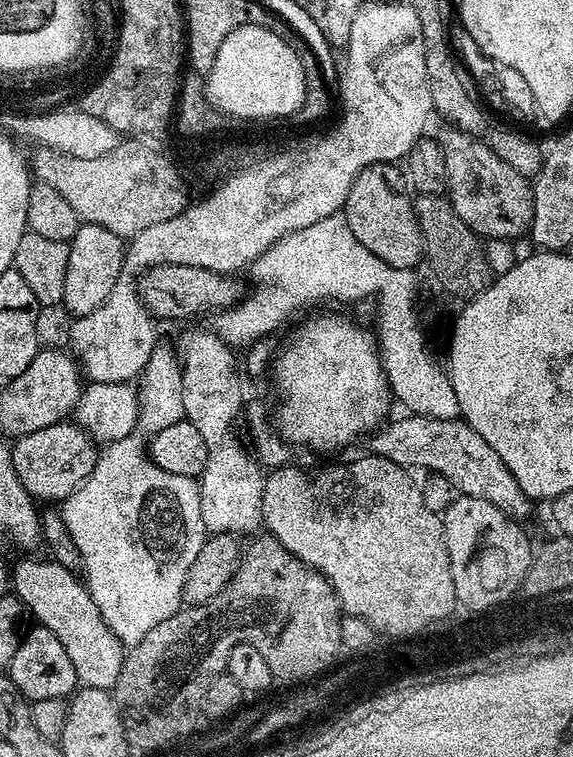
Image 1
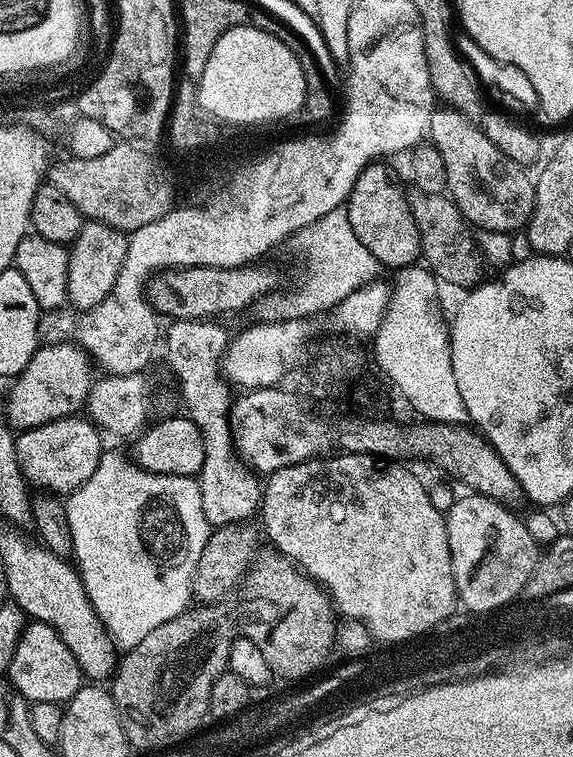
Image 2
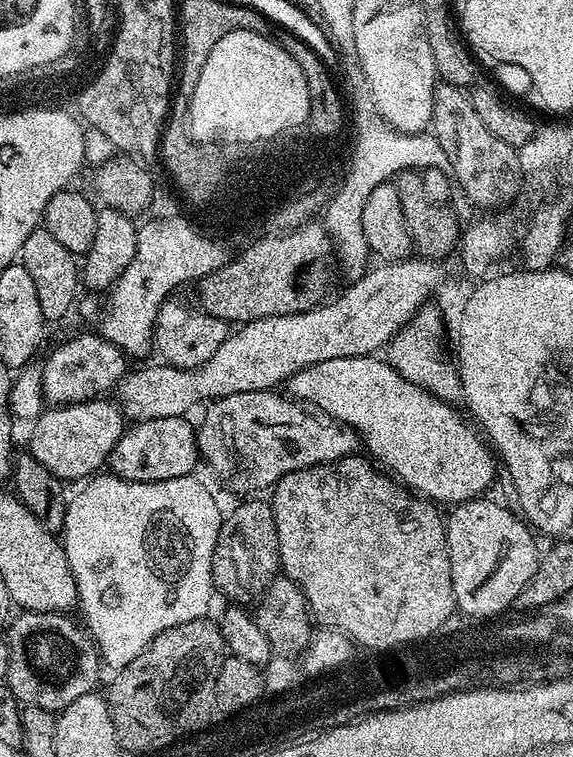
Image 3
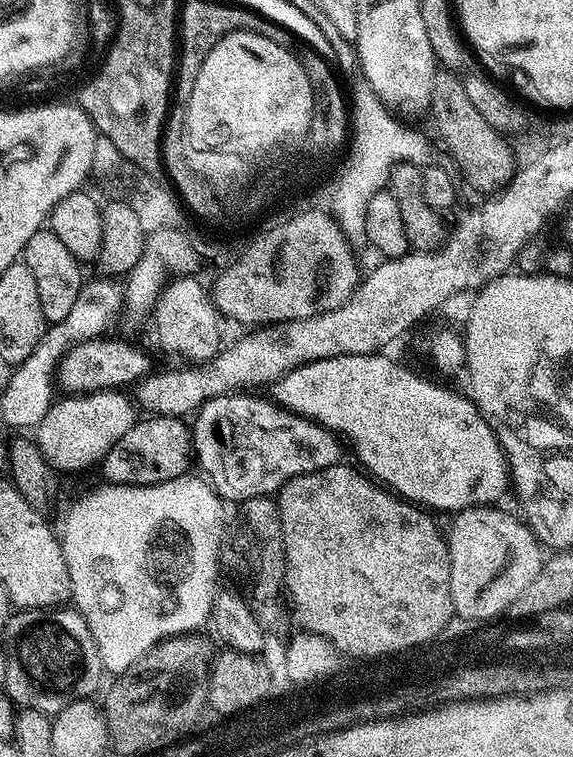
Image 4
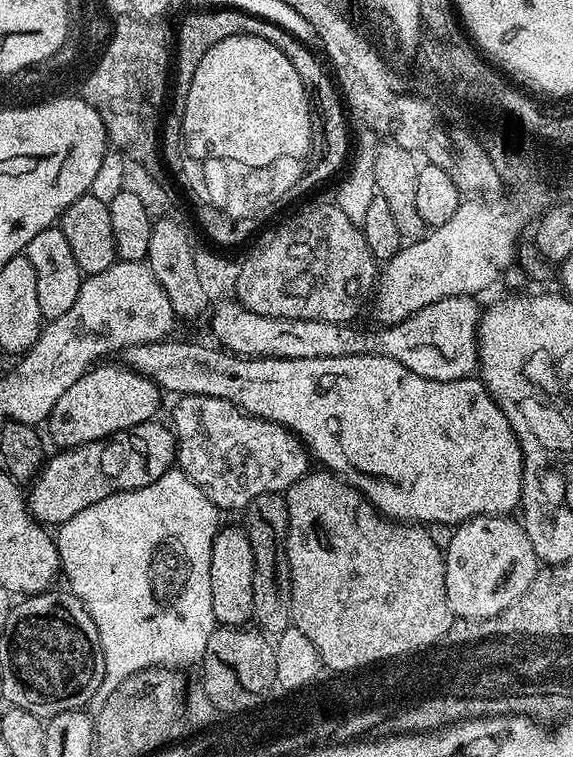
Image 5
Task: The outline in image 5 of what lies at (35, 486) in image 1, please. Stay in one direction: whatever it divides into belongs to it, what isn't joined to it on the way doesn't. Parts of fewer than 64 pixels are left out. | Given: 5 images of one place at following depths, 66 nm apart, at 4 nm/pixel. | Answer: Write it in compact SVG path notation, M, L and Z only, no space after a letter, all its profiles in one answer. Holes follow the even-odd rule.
M112 362L89 368L81 380L74 382L74 386L70 386L70 390L58 398L46 421L46 428L52 431L52 440L57 444L57 449L77 448L95 440L107 440L115 432L127 432L157 415L156 407L162 397L160 385L152 377L133 372L127 366L108 363Z

